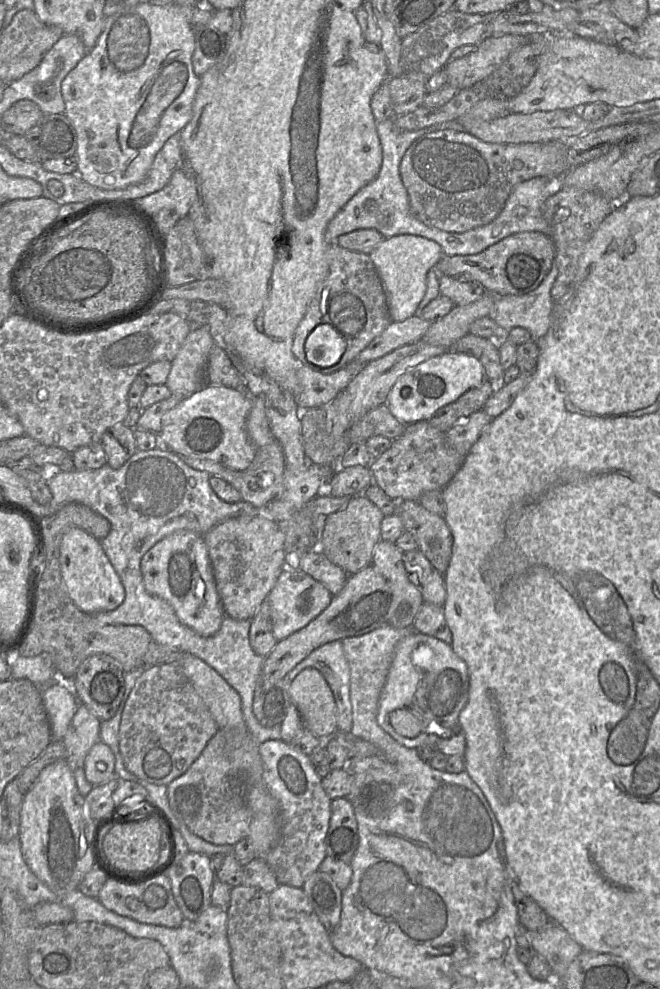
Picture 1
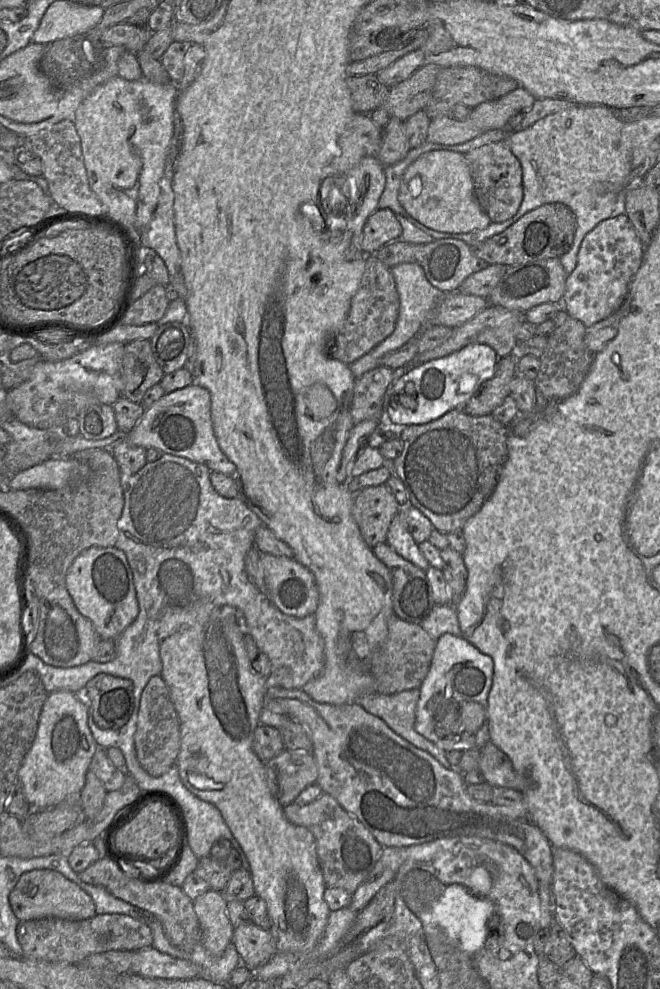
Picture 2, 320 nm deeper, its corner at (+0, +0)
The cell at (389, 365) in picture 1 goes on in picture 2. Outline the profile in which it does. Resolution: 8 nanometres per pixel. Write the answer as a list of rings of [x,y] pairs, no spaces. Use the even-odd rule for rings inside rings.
[[[490,305],[464,324],[453,328],[451,336],[441,345],[418,353],[410,363],[410,366],[417,366],[433,359],[445,357],[470,344],[486,344],[496,351],[499,358],[516,354],[516,346],[519,343],[515,336],[516,327],[522,321],[525,321],[522,313]]]

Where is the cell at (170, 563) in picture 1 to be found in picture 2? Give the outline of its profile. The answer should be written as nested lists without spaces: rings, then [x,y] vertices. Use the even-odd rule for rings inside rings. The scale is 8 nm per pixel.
[[[195,602],[189,607],[167,607],[162,614],[157,628],[158,642],[160,646],[160,658],[162,661],[161,677],[164,680],[171,701],[176,710],[180,724],[180,750],[177,756],[180,779],[185,787],[199,799],[216,806],[221,812],[223,819],[231,833],[243,849],[250,867],[255,895],[261,897],[267,905],[267,911],[271,922],[271,929],[279,952],[301,954],[312,950],[321,938],[330,915],[330,909],[324,900],[323,894],[327,888],[323,873],[319,864],[316,839],[305,827],[292,824],[284,815],[283,806],[273,794],[273,788],[269,781],[265,762],[254,752],[252,747],[255,729],[260,725],[260,713],[263,707],[267,689],[266,678],[257,673],[251,666],[241,634],[234,626],[226,623],[220,615],[220,607],[210,602]]]

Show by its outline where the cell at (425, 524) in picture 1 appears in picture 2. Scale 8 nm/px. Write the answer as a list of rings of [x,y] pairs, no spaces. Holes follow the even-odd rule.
[[[447,547],[440,550],[443,560],[443,574],[449,585],[450,603],[455,605],[461,598],[466,588],[467,568],[462,554]]]

